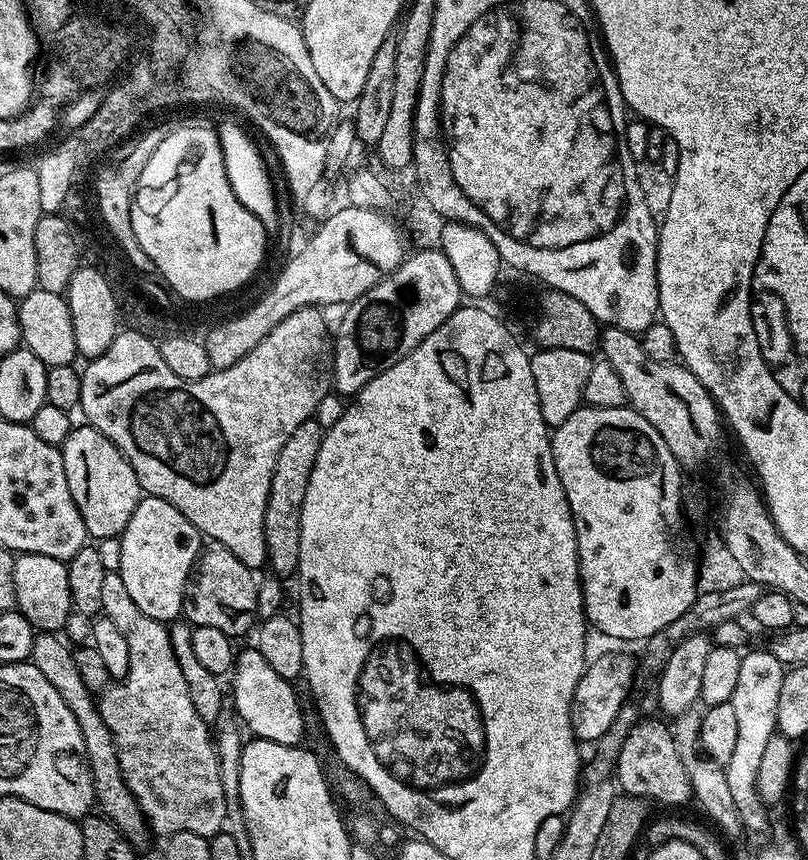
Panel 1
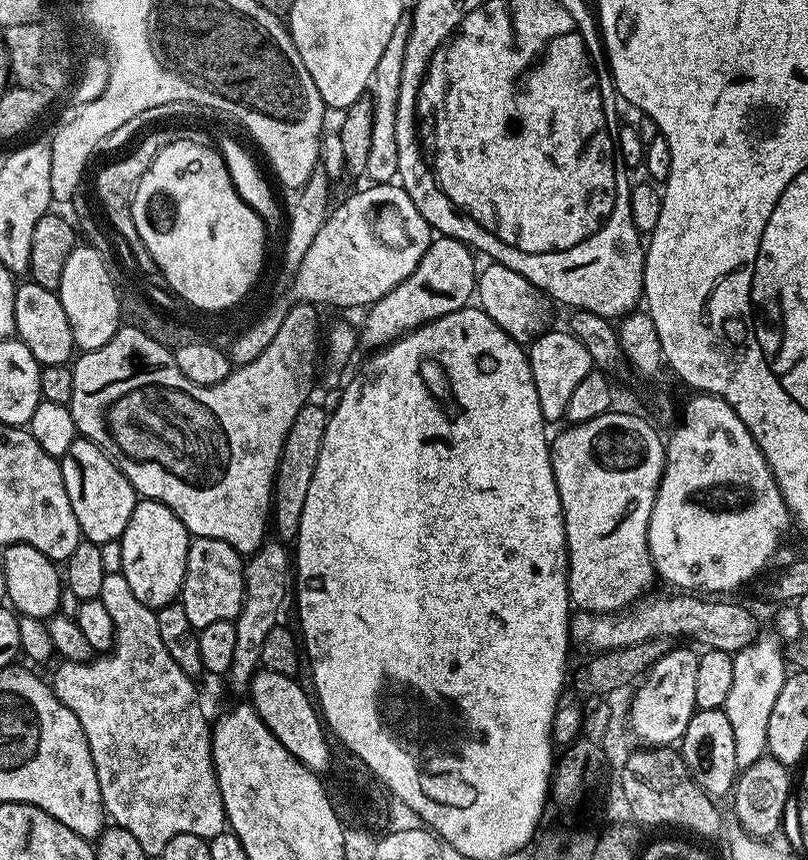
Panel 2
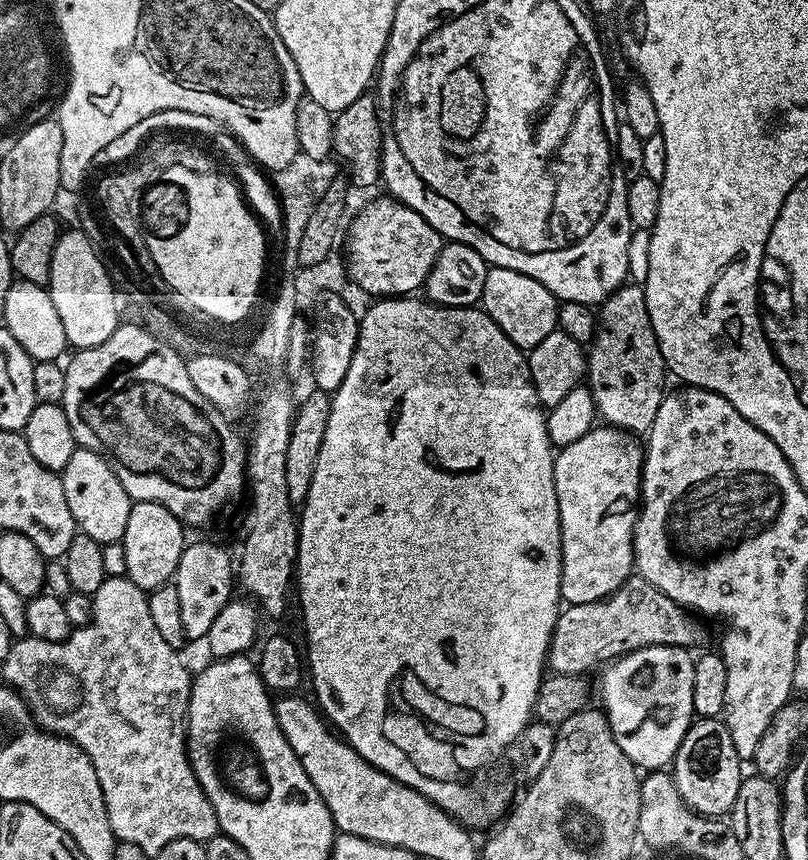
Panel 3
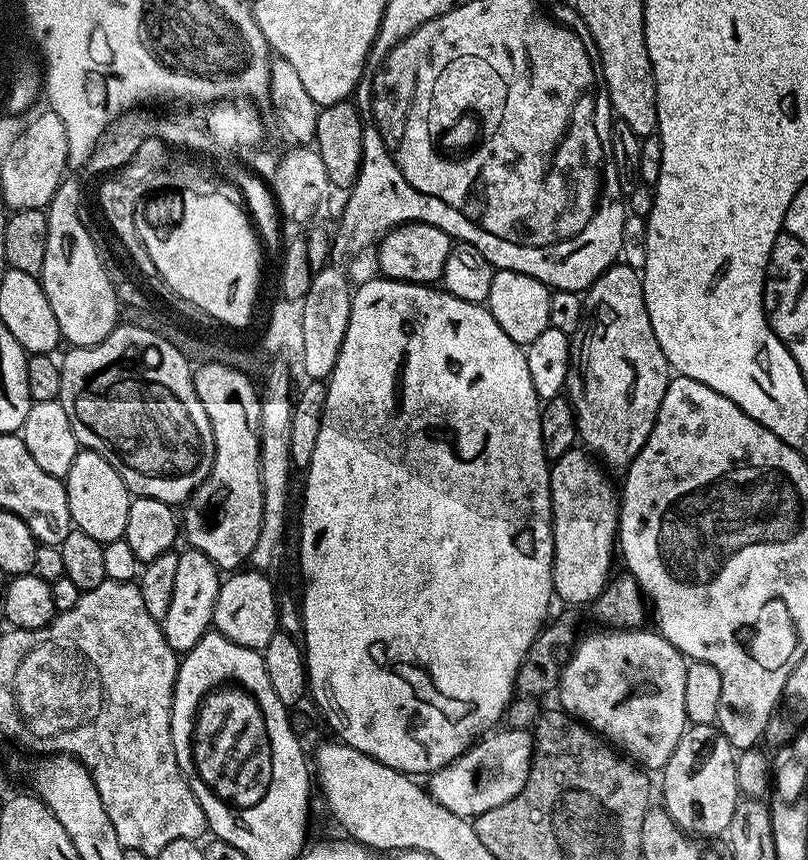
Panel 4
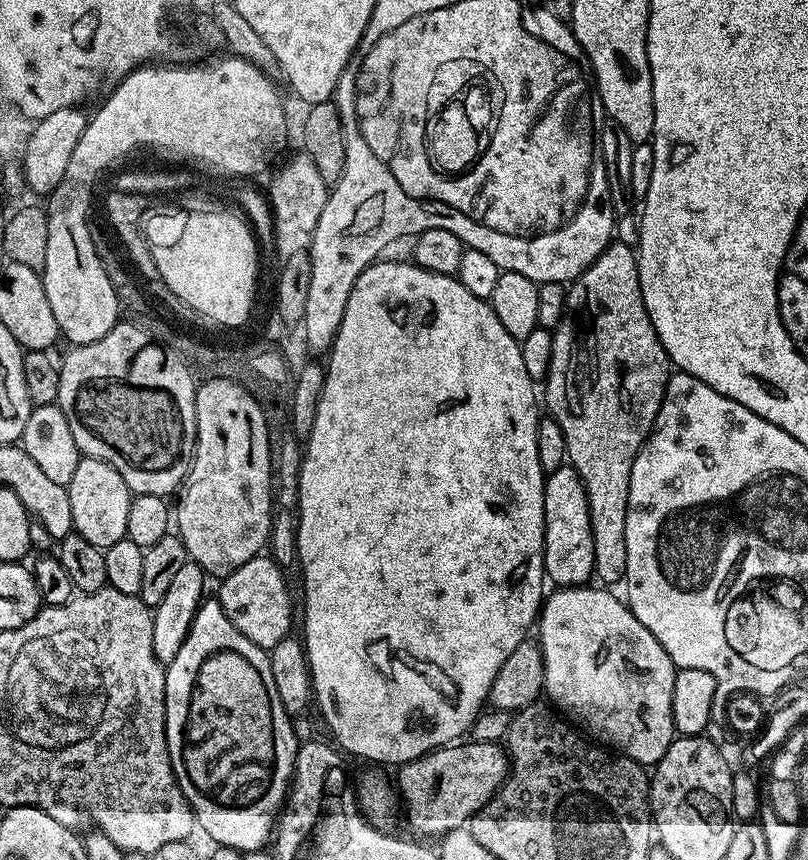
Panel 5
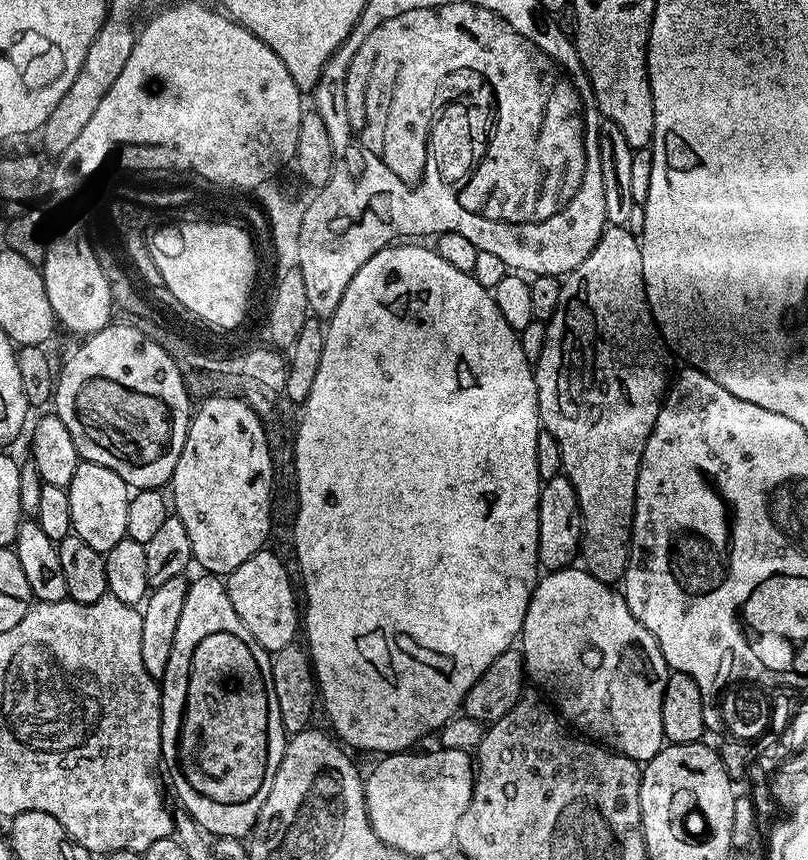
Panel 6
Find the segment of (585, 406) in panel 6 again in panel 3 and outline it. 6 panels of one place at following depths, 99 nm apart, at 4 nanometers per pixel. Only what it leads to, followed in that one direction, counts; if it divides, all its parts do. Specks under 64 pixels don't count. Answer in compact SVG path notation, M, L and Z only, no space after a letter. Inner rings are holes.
M632 283L623 284L598 306L596 332L586 352L586 383L596 403L597 417L605 425L644 434L666 395L666 365L650 322L650 310L646 310L644 289Z

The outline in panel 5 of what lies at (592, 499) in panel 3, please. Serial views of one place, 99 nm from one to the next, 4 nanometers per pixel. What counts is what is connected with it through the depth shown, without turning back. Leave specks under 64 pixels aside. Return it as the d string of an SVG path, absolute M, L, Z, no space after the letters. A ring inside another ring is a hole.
M571 466L547 473L544 482L544 574L560 588L584 586L594 576L594 538L584 484Z

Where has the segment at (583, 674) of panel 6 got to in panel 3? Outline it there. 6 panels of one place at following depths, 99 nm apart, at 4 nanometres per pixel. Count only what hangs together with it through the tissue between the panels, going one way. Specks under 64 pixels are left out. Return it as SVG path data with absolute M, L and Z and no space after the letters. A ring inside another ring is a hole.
M674 646L640 648L603 665L599 673L599 703L610 722L610 730L618 746L622 746L622 754L626 754L626 758L630 758L637 769L664 770L675 761L678 746L682 746L682 738L694 719L695 665L693 653L689 649Z

